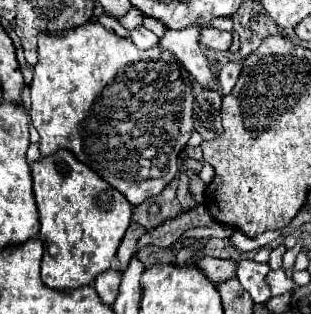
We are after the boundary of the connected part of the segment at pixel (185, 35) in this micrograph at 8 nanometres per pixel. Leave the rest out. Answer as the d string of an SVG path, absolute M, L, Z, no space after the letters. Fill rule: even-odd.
M198 25L186 27L182 31L166 29L158 45L160 49L170 51L188 69L188 73L196 79L196 83L200 83L202 87L216 87L210 65L198 45L198 31L200 31Z

